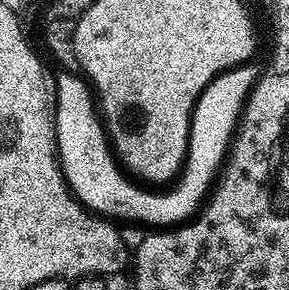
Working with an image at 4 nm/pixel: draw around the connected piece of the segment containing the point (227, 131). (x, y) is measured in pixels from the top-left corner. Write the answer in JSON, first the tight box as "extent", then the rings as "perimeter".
{"extent":[52,64,260,228],"perimeter":[[[254,64],[226,70],[213,78],[198,95],[198,101],[194,103],[194,115],[190,117],[190,143],[186,149],[185,163],[173,185],[166,188],[171,190],[163,194],[157,194],[154,188],[141,190],[137,186],[139,183],[124,173],[112,153],[111,143],[100,121],[95,95],[87,79],[75,74],[57,75],[58,105],[52,111],[65,185],[73,190],[74,197],[85,209],[110,220],[124,218],[120,220],[130,224],[145,224],[147,227],[150,225],[150,228],[170,228],[185,223],[203,205],[227,157],[246,99],[260,77],[260,70]]]}

